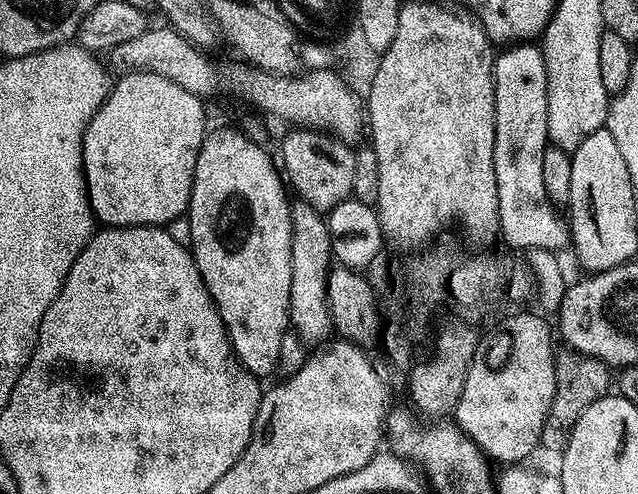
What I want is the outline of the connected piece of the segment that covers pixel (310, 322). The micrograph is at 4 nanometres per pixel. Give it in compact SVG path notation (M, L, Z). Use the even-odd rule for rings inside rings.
M297 201L292 206L292 243L290 244L290 326L306 344L323 343L327 334L333 333L332 317L328 311L328 271L333 269L332 241L328 219L321 211Z

